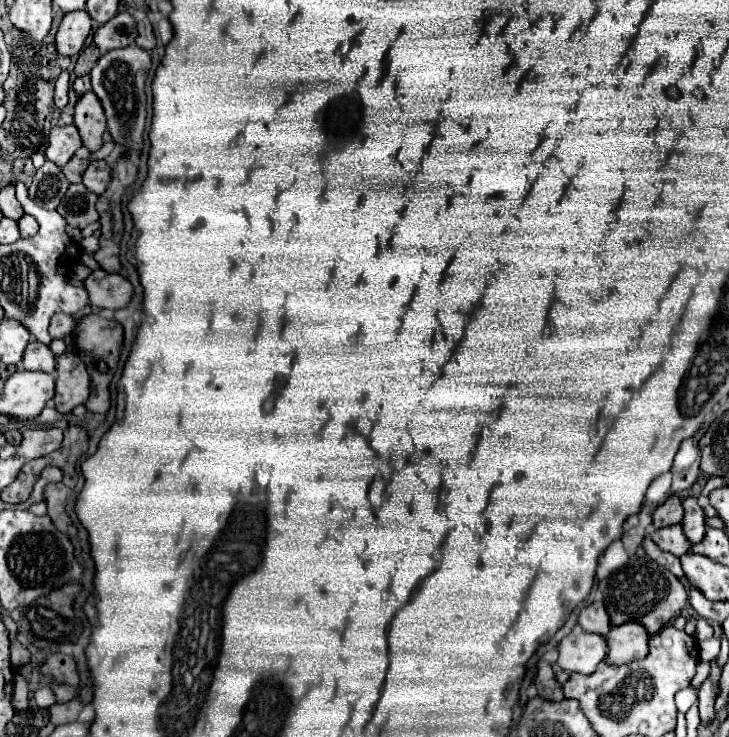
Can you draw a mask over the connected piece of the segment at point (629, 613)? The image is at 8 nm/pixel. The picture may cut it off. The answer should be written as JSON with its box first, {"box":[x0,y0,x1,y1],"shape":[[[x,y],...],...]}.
{"box":[600,556,688,634],"shape":[[[648,556],[630,558],[628,564],[604,580],[600,588],[604,592],[604,604],[612,626],[620,626],[624,622],[640,622],[648,634],[656,634],[656,628],[666,626],[688,604],[688,592],[682,582]]]}

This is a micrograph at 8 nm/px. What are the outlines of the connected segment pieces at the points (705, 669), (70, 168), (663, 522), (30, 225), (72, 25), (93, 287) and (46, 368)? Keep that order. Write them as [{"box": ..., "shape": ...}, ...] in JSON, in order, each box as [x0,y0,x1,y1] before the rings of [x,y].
[{"box":[691,660,710,691],"shape":[[[699,660],[696,665],[696,674],[691,682],[691,685],[699,691],[702,682],[709,676],[710,663],[707,661]]]},{"box":[62,156,90,182],"shape":[[[74,156],[68,164],[64,164],[62,170],[64,170],[64,174],[66,174],[66,178],[68,178],[70,182],[82,182],[82,172],[86,170],[88,162],[90,162],[90,160],[86,160],[86,158]]]},{"box":[652,496,684,528],"shape":[[[670,496],[652,514],[656,528],[666,528],[666,526],[672,526],[672,524],[680,524],[682,516],[684,516],[684,508],[682,508],[682,500],[678,496]]]},{"box":[18,214,38,238],"shape":[[[24,214],[24,216],[18,220],[18,226],[20,226],[20,236],[22,236],[22,238],[30,238],[30,236],[34,236],[34,234],[38,232],[38,222],[36,222],[36,218],[32,218],[32,216],[28,216],[28,214]]]},{"box":[56,10,92,56],"shape":[[[86,10],[64,14],[56,32],[56,50],[62,56],[76,56],[92,30],[92,18]]]},{"box":[84,270,132,310],"shape":[[[94,270],[86,280],[84,288],[88,292],[90,304],[98,308],[120,310],[130,302],[132,284],[120,274],[108,274],[104,270]]]},{"box":[22,340,54,372],"shape":[[[32,340],[22,356],[22,368],[24,370],[40,370],[40,372],[54,372],[54,354],[50,352],[50,348],[42,342]]]}]

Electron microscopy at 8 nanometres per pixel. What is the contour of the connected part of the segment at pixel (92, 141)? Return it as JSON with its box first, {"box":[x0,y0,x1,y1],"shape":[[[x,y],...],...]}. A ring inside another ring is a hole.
{"box":[74,92,106,152],"shape":[[[86,92],[78,98],[74,110],[74,124],[80,132],[82,144],[94,152],[102,146],[102,134],[106,132],[106,118],[102,104],[94,92]]]}

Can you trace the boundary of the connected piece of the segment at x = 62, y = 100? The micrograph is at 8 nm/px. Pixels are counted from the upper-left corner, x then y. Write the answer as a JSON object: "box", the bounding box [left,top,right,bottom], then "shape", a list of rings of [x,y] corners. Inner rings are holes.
{"box":[54,72,68,108],"shape":[[[62,72],[56,80],[54,104],[56,104],[56,108],[64,108],[68,104],[68,72]]]}

